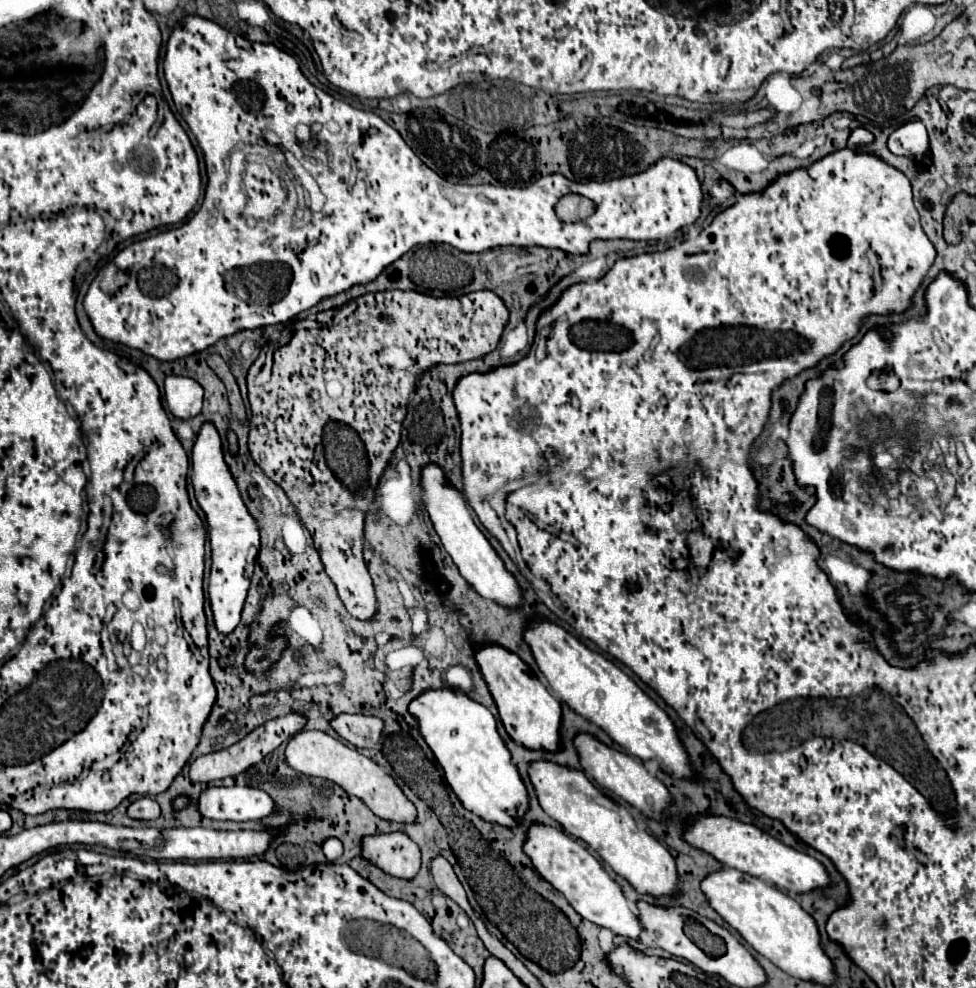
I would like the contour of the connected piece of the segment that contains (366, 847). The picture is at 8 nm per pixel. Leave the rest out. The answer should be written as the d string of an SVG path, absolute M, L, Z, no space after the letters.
M402 832L362 840L362 854L386 874L412 880L420 870L420 848Z

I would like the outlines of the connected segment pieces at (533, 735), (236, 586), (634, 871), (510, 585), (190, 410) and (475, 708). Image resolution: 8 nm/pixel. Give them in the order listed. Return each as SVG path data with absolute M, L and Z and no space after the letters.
M496 644L476 648L476 662L482 676L494 696L502 724L514 742L520 742L528 750L560 750L560 722L562 704L544 688L544 684L532 674L528 664L514 652Z
M202 424L196 444L192 448L192 486L196 492L196 502L206 514L208 524L208 540L212 548L212 568L210 568L210 582L208 582L208 598L214 612L214 624L218 632L230 634L238 622L240 612L248 594L250 578L254 572L258 548L260 548L260 534L258 524L246 510L238 486L224 462L222 442L214 428L214 424Z
M532 762L530 778L544 812L562 824L562 828L586 842L602 856L610 868L622 876L638 894L680 896L678 872L672 854L646 830L640 830L630 812L604 796L580 770L564 768L554 762Z
M428 464L422 468L422 500L426 504L434 530L438 532L446 552L452 556L454 564L458 566L462 578L486 600L492 600L504 608L522 606L524 598L522 598L522 590L516 578L506 570L504 562L500 560L500 556L496 554L488 538L474 524L464 496L448 484L442 468L438 468L436 464Z
M166 376L164 380L164 396L170 412L180 418L188 420L202 410L202 386L184 376Z
M454 688L426 690L410 704L420 722L420 732L444 770L446 782L466 810L486 822L518 826L528 812L528 790L510 760L510 752L498 734L492 712Z

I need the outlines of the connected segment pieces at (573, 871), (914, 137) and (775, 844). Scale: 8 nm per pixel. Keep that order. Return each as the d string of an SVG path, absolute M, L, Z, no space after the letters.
M532 826L528 830L528 840L524 852L532 858L534 868L544 880L548 880L556 890L560 890L570 906L588 922L594 922L602 928L610 928L614 934L620 934L630 940L642 940L642 926L636 912L630 908L620 886L606 874L598 860L574 838L562 830L550 826Z
M920 120L908 122L894 130L888 138L890 152L898 156L914 156L928 150L928 132Z
M698 816L696 822L690 824L690 828L686 828L684 840L708 852L728 868L736 868L740 872L752 874L764 882L772 882L778 888L794 894L826 890L828 886L832 886L830 874L816 858L782 844L780 840L772 838L770 834L762 832L752 824L744 824L724 816Z

